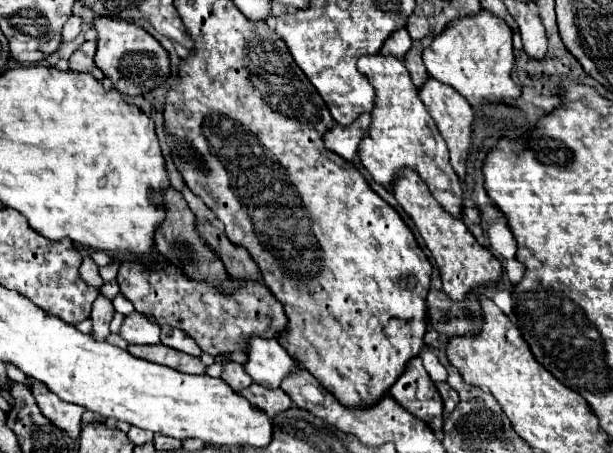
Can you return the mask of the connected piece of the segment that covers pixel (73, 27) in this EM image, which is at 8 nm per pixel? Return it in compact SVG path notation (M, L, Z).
M70 17L68 19L68 23L64 25L64 29L62 29L62 43L68 43L68 41L72 41L72 39L76 39L78 37L78 33L82 31L80 29L80 25L82 25L82 21L78 19L78 17Z

